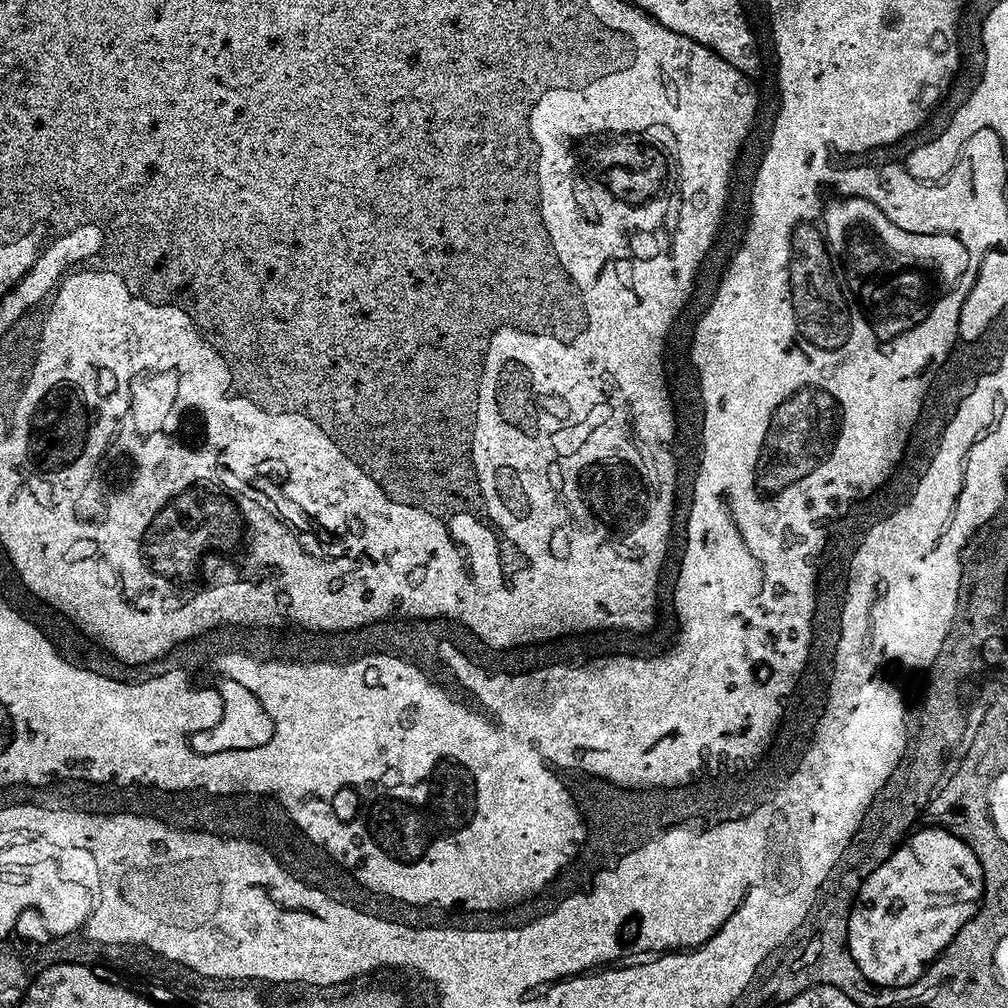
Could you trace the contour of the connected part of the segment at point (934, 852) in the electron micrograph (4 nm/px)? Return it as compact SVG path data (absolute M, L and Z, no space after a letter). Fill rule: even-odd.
M971 843L966 846L961 844L920 844L920 848L916 848L916 844L908 844L908 848L904 848L904 852L890 854L890 858L886 860L886 866L880 866L880 870L870 876L868 884L862 884L858 898L851 900L850 912L860 912L860 908L864 908L864 912L872 912L872 916L864 916L864 920L872 920L872 948L880 948L880 956L872 956L871 966L863 966L866 979L871 980L879 988L906 988L917 983L923 977L925 968L944 951L944 947L958 934L958 930L962 930L962 926L966 926L966 922L969 922L975 912L980 909L985 891L986 870L982 866L976 866L976 853L977 849Z

